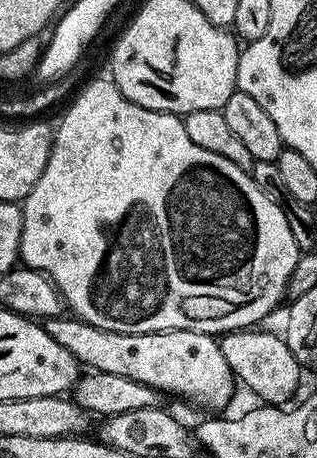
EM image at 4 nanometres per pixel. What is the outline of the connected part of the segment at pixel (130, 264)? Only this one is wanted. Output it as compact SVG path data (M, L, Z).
M109 77L98 78L82 88L73 95L74 103L67 108L58 130L56 126L53 131L48 164L40 180L36 180L32 192L21 203L22 235L18 249L21 261L54 283L73 317L108 332L155 334L165 330L191 330L221 336L231 330L245 330L265 323L262 321L281 304L282 297L287 297L290 277L300 257L282 209L260 192L260 184L256 184L251 171L236 168L232 160L224 160L224 156L216 156L216 152L207 152L192 144L179 115L140 108L140 104L125 98Z

